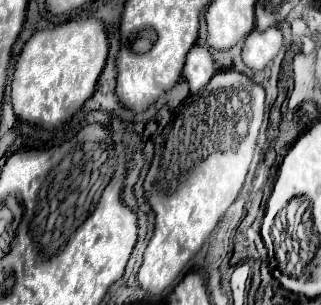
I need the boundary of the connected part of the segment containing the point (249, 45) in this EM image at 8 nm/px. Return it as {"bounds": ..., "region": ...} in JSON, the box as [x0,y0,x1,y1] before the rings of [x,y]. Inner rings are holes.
{"bounds":[242,26,282,70],"region":[[[276,26],[260,32],[252,30],[248,38],[244,40],[242,48],[242,60],[252,70],[262,70],[282,48],[282,34]]]}

